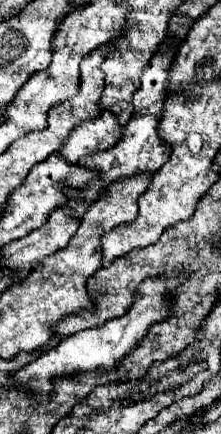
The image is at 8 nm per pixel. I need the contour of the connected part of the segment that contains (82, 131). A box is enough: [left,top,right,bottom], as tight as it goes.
[62,110,124,162]

